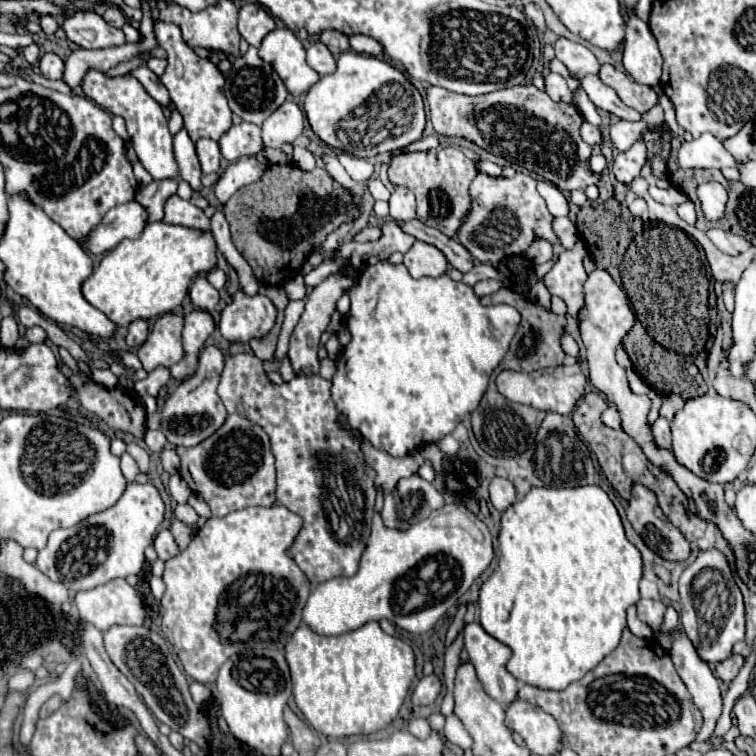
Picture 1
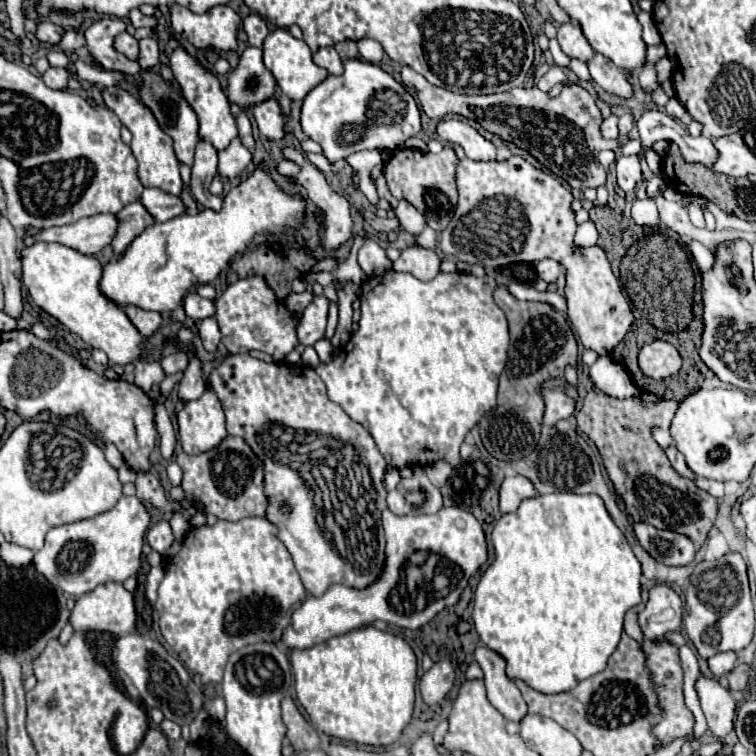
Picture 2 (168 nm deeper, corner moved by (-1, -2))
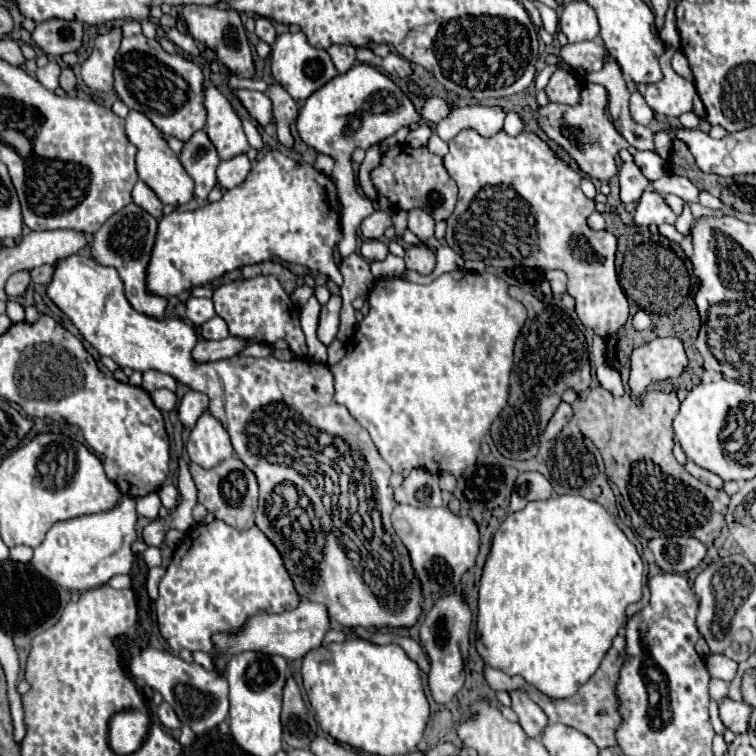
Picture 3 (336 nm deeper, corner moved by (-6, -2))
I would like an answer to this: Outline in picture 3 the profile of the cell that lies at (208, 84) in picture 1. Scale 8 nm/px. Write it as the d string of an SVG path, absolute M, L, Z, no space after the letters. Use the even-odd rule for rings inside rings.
M205 88L205 108L207 124L205 132L215 144L221 160L231 160L249 150L243 124L227 98L217 88Z

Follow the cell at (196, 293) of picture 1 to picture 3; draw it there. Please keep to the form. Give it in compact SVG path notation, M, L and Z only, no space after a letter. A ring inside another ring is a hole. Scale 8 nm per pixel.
M189 298L187 300L187 318L195 326L201 326L203 322L211 320L213 316L215 316L215 308L209 298Z

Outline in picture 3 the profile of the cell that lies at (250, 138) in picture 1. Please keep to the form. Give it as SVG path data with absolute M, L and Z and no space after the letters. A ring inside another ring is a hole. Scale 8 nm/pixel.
M245 154L235 156L231 160L223 160L219 164L219 168L217 168L217 182L225 190L237 188L239 184L243 184L249 170L251 170L251 162L249 162L249 158Z

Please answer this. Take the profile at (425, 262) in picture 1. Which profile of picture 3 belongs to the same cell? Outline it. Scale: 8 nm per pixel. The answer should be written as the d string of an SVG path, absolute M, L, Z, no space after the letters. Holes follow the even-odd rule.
M409 246L405 252L407 270L415 270L419 274L431 274L435 268L435 254L425 246Z

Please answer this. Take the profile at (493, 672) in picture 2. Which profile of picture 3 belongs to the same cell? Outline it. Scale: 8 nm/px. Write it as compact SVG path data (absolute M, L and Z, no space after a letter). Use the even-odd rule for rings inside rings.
M521 690L511 692L511 700L513 700L511 708L517 712L519 724L523 726L523 730L527 732L527 736L531 736L535 740L541 740L543 728L547 726L545 712L525 692L521 692Z

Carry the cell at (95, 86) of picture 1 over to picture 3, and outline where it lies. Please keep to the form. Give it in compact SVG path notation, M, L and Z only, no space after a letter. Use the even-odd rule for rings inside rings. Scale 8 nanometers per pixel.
M131 110L129 116L125 118L125 136L129 138L129 142L137 148L137 172L139 178L159 196L159 200L163 204L171 204L171 206L179 206L179 204L187 204L193 198L193 180L191 176L185 172L185 168L181 166L177 154L169 148L169 144L163 140L159 128L153 126L153 122L141 114Z

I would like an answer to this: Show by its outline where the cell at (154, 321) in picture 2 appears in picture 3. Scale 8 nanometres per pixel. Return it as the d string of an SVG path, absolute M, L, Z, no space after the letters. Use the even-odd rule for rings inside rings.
M127 204L123 210L109 216L105 224L93 234L91 254L99 264L111 266L119 272L125 284L125 296L135 310L155 318L163 318L167 308L167 298L153 294L147 288L147 264L151 260L151 250L155 246L155 236L157 236L157 218L153 218L137 204Z

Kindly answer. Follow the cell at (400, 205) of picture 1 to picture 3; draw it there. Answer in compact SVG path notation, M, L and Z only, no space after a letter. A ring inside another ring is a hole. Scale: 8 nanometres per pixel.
M411 210L409 212L409 230L417 234L421 240L429 240L433 238L435 220L425 210Z

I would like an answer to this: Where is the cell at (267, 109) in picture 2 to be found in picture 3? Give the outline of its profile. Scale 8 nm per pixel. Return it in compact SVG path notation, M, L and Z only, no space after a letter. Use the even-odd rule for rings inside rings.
M233 90L239 102L247 108L247 112L261 124L267 126L273 120L271 112L271 100L263 92L253 92L253 90Z

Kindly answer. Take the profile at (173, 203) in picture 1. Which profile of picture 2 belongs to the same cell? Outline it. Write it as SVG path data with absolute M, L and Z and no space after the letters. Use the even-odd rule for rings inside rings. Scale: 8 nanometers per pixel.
M144 188L140 200L146 206L146 210L156 218L156 222L166 222L186 212L186 204L180 196L162 192L158 188Z

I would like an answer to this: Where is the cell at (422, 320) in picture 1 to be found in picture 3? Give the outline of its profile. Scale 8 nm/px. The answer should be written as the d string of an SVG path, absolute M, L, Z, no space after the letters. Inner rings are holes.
M455 270L449 274L439 276L431 284L415 284L405 278L381 278L375 282L375 286L369 292L369 314L363 318L361 324L357 324L355 334L345 342L345 356L339 364L331 366L331 372L335 376L335 402L345 406L349 414L371 434L371 440L375 442L381 458L391 466L393 472L409 472L413 468L425 468L431 474L449 472L455 478L459 478L471 464L475 464L477 454L481 450L481 440L489 432L493 420L499 416L503 406L507 404L509 396L509 374L513 366L513 348L515 340L525 324L527 310L523 304L519 304L515 298L509 296L509 284L502 278L491 272L469 272L469 270Z

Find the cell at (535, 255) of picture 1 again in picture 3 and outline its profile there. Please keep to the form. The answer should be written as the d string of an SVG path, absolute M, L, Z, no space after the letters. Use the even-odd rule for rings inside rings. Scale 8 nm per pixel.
M549 270L549 272L545 274L545 278L549 280L549 284L551 284L551 288L553 288L553 294L563 294L563 292L565 292L565 286L567 286L567 276L565 276L565 272L561 272L561 270Z

